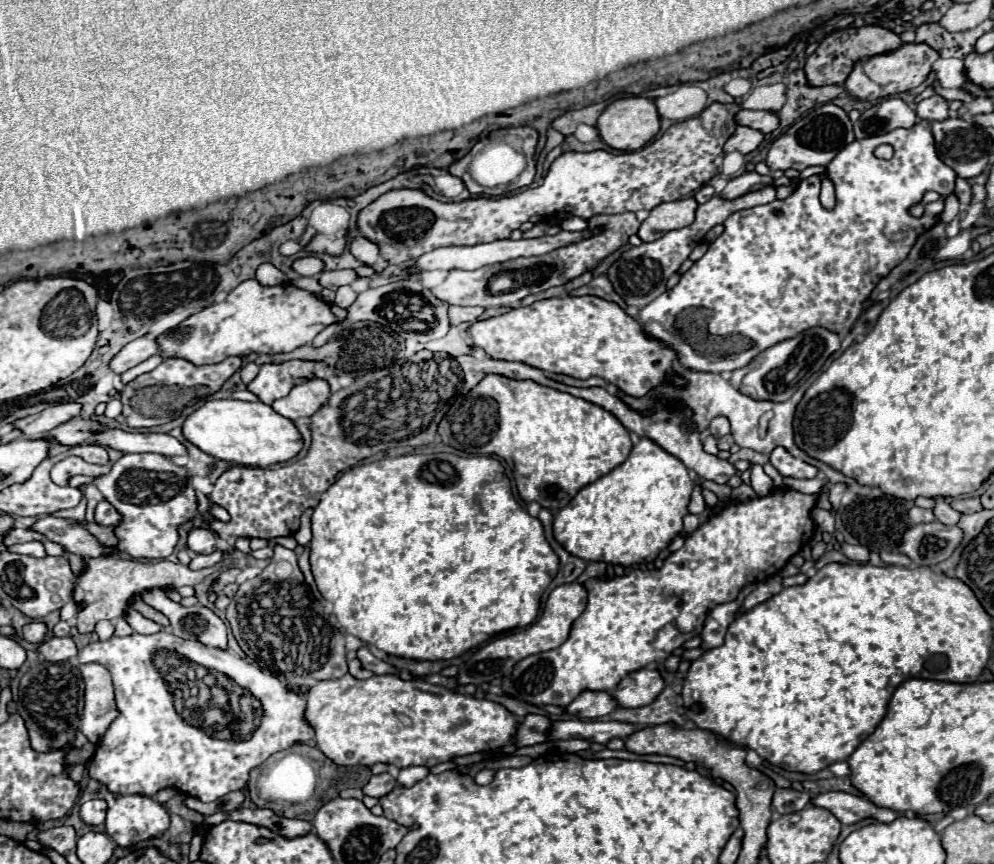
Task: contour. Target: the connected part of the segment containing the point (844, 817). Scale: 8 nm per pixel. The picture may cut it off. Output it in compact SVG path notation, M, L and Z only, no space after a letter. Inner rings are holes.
M842 791L820 793L812 799L812 803L816 807L828 809L832 815L836 815L836 819L842 825L854 825L868 817L874 817L880 823L892 823L894 819L900 817L900 813L896 813L892 809L880 809L880 807L872 805L866 797L858 797L858 795L850 795L850 793L842 793Z

